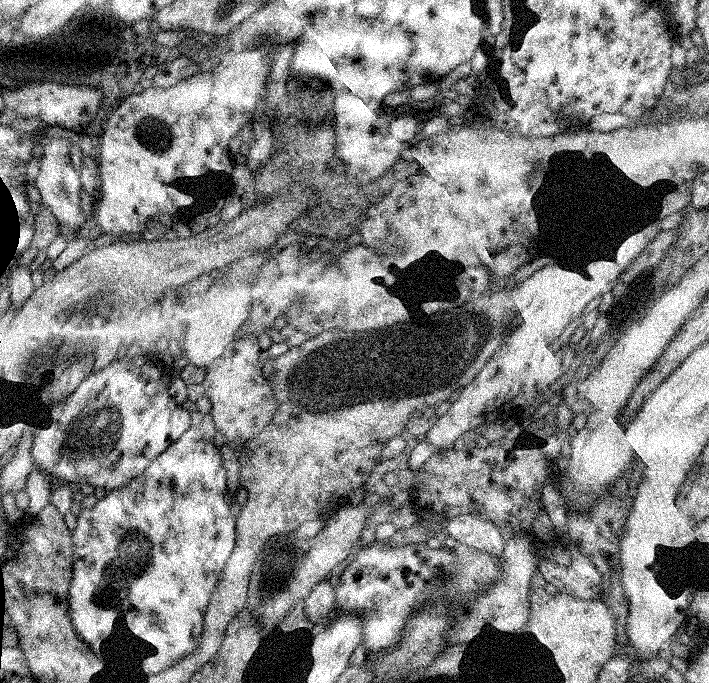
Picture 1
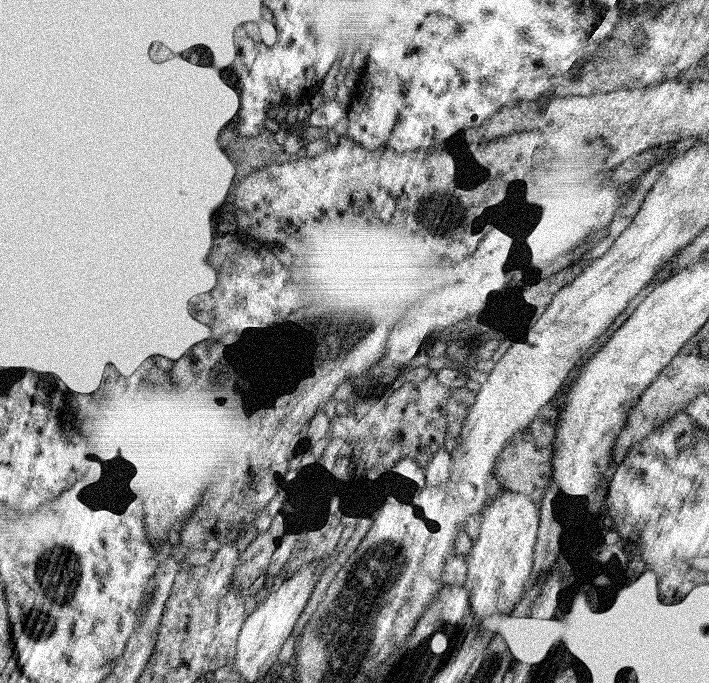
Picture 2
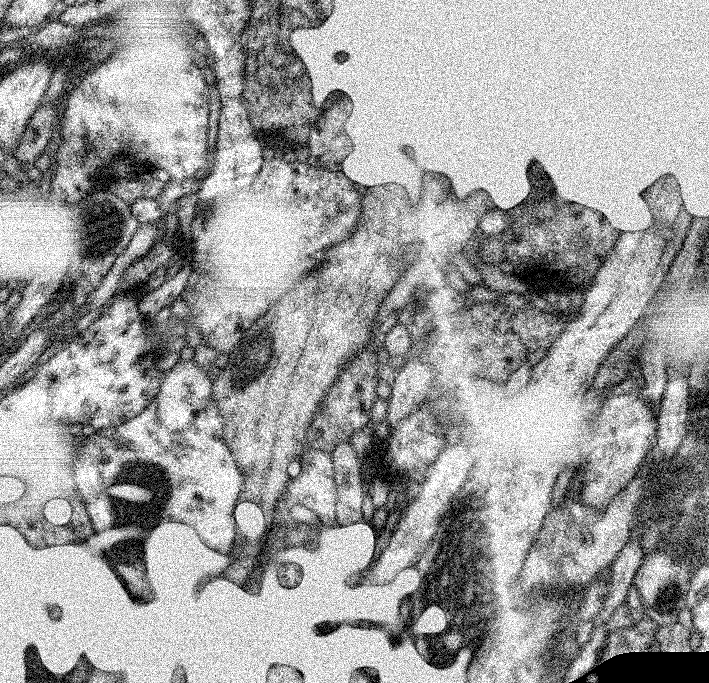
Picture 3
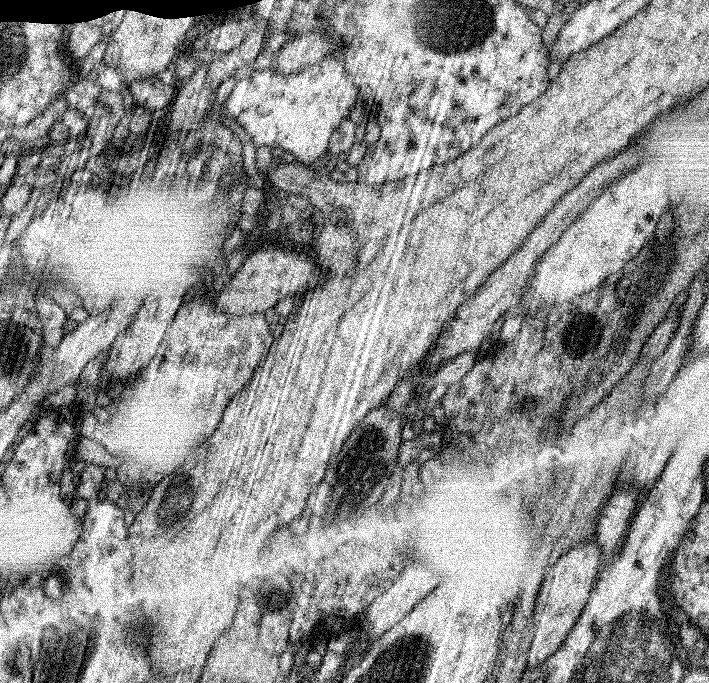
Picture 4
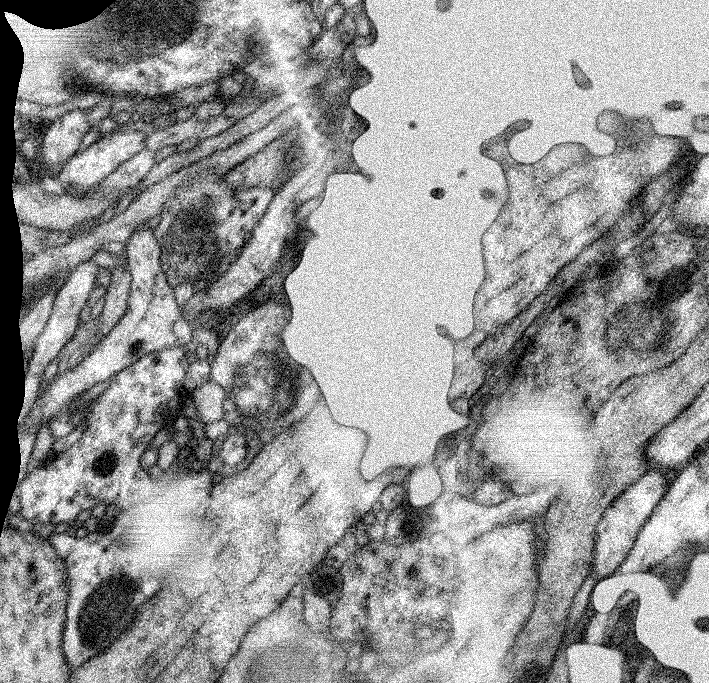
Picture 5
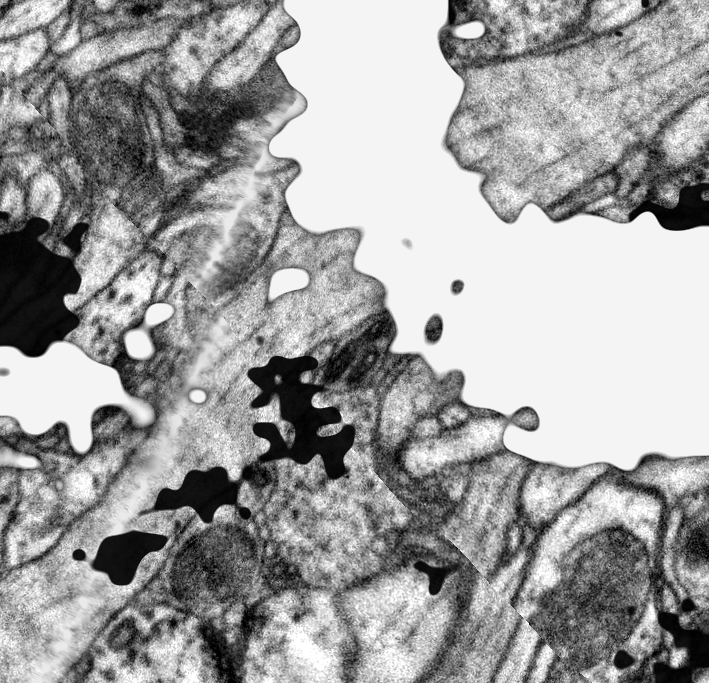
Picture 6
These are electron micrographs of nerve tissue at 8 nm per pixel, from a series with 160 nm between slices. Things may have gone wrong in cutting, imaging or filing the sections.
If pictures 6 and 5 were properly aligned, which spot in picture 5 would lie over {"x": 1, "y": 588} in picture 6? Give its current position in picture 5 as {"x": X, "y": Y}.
{"x": 64, "y": 682}

